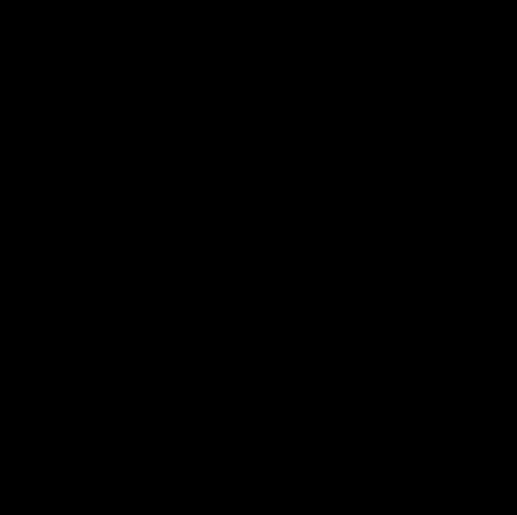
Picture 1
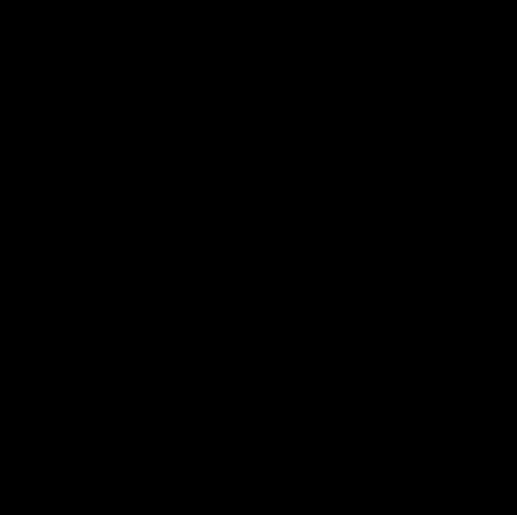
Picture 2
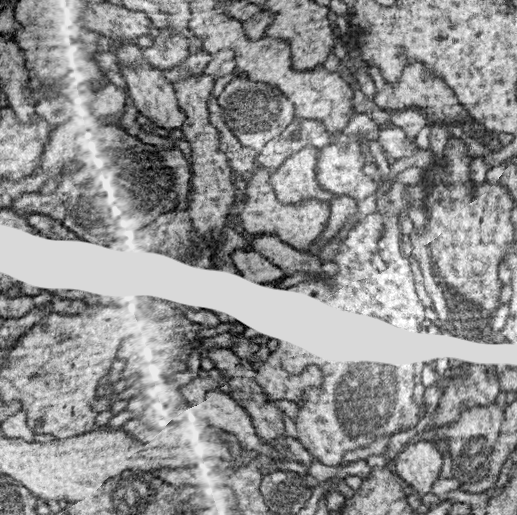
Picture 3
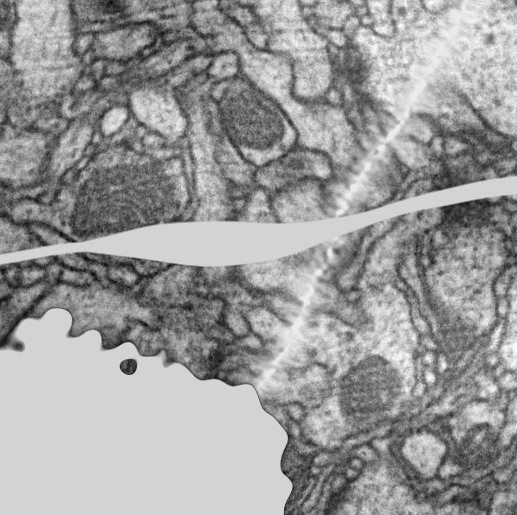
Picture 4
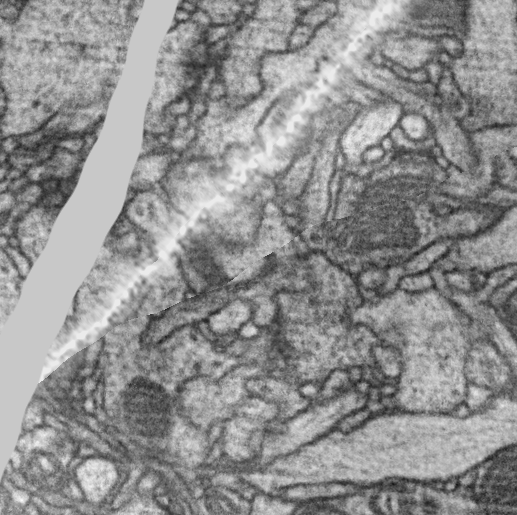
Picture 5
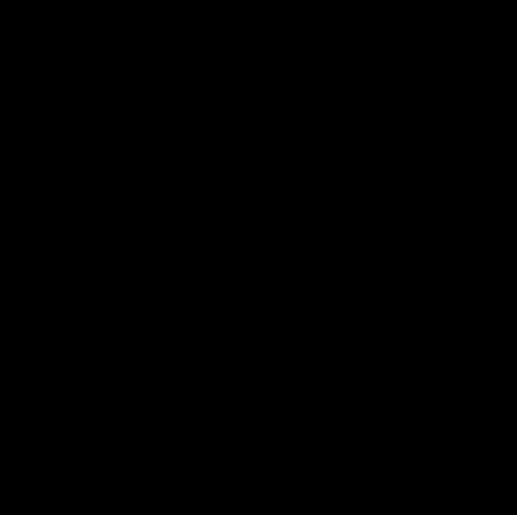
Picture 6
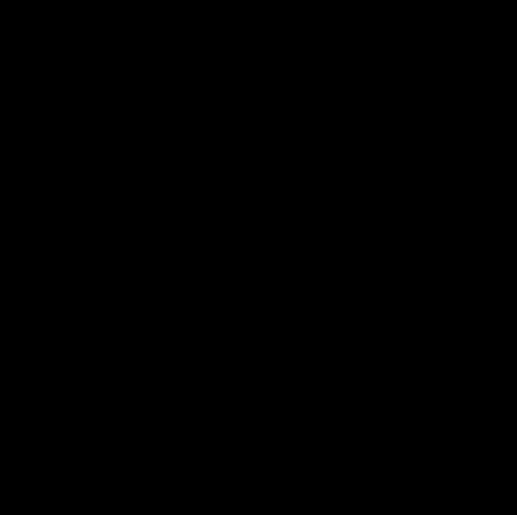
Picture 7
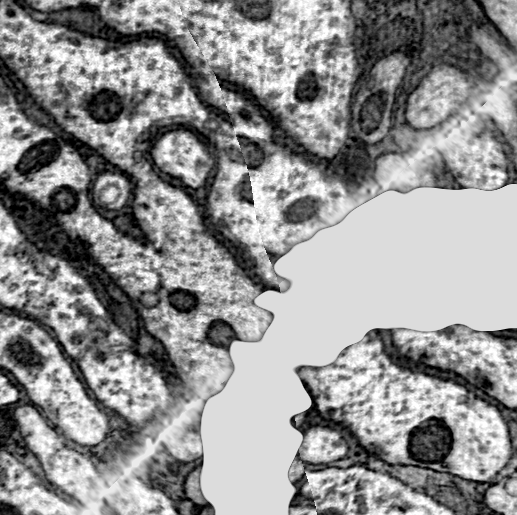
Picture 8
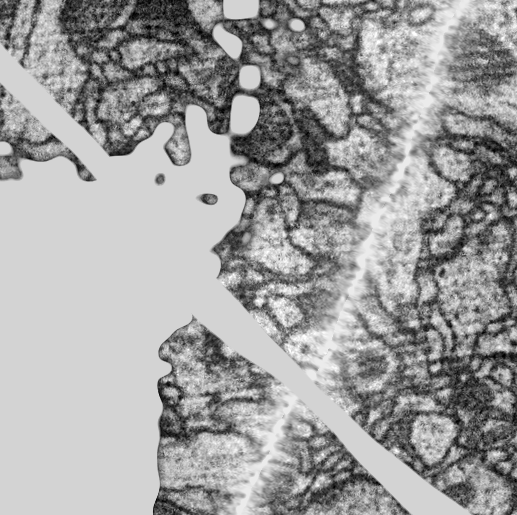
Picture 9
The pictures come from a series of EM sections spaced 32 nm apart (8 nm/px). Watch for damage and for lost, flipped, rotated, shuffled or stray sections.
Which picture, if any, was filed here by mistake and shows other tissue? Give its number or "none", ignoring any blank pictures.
8

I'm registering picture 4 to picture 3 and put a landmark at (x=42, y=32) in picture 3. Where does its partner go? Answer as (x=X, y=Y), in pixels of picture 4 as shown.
(x=37, y=53)

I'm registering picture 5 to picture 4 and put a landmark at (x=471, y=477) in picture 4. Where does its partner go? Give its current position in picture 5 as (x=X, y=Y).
(x=52, y=498)

